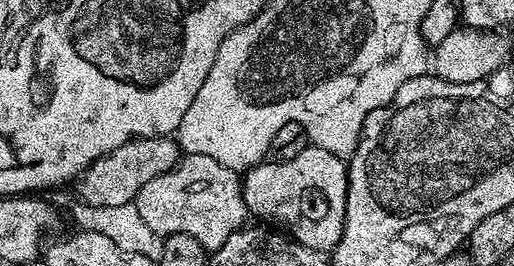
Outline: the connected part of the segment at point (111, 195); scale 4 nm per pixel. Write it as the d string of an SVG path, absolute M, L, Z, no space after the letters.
M133 137L110 154L96 159L87 171L81 173L76 184L79 199L98 206L119 206L134 202L142 186L146 186L158 174L168 173L175 168L181 156L179 143L173 137Z

